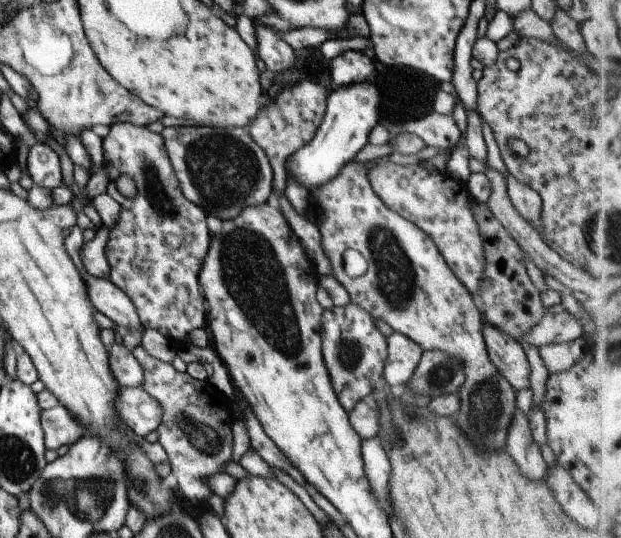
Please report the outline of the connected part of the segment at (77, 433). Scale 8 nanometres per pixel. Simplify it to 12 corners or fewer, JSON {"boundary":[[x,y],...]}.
{"boundary":[[60,404],[40,411],[47,450],[69,447],[81,425]]}

